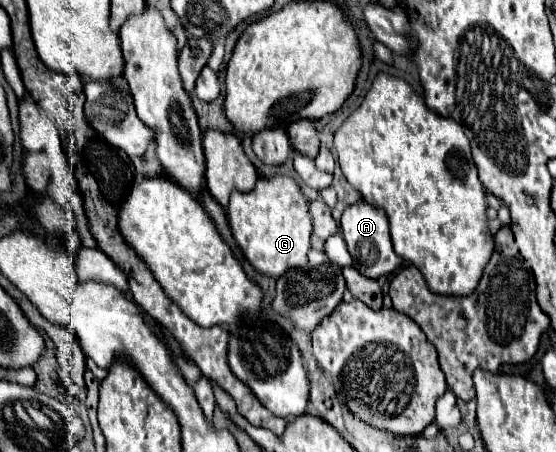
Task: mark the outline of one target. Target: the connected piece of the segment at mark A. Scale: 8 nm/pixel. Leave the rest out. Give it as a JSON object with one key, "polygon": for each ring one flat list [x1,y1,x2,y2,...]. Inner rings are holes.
{"polygon":[[362,199,354,205,348,205,340,219,340,235,342,235,350,255,354,257,354,267,370,279,388,275,388,273,396,271,402,263,402,259,392,249,392,241,390,241,390,233,388,233,388,217,380,207,374,207]]}

